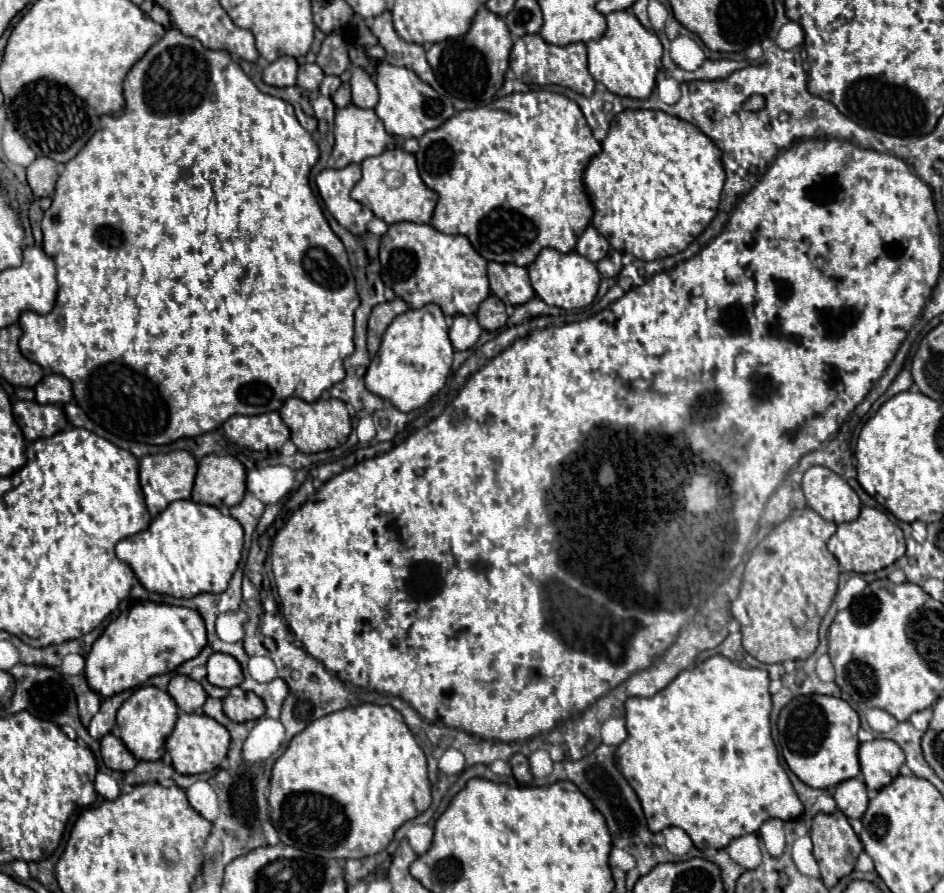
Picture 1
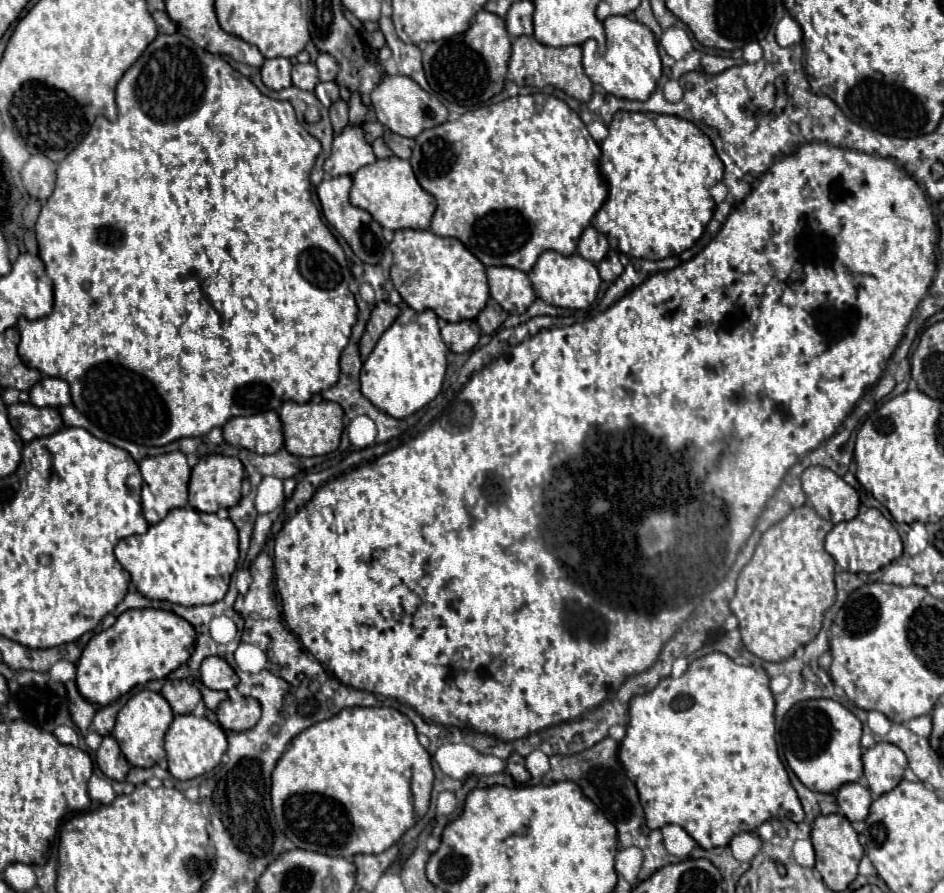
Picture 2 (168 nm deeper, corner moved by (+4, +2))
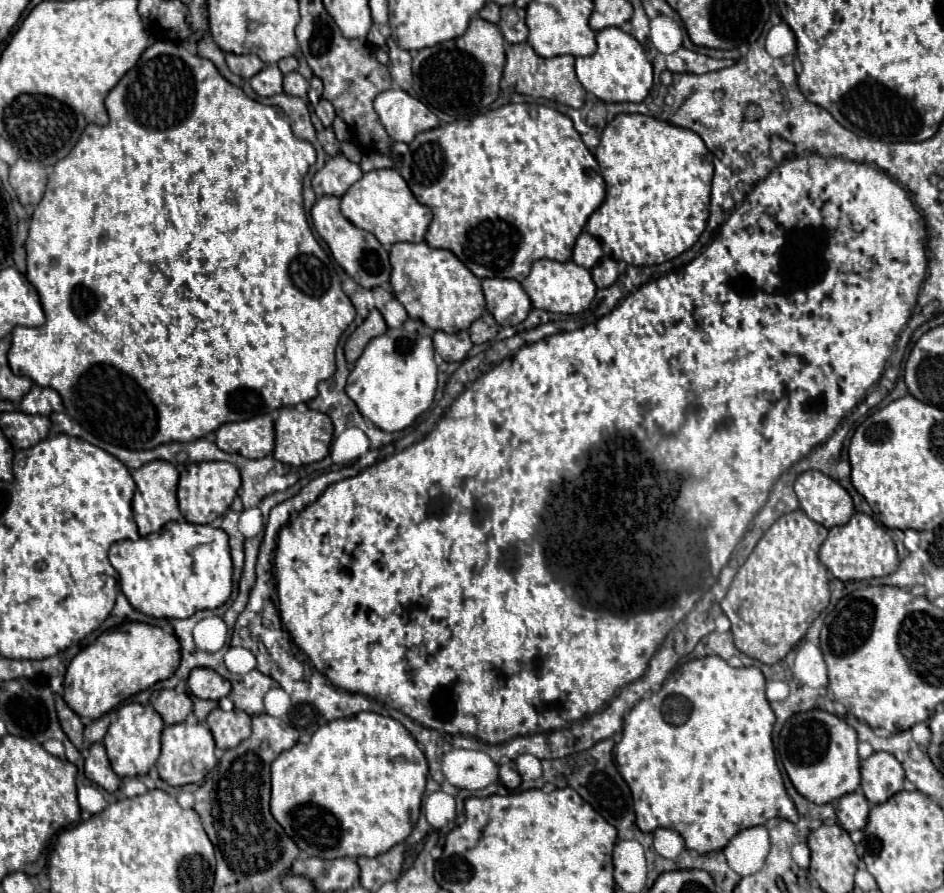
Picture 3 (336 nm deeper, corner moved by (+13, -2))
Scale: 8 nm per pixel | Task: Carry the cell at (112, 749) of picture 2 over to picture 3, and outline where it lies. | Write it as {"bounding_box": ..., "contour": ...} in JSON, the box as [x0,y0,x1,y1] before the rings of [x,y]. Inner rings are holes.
{"bounding_box":[85,743,119,793],"contour":[[[101,743],[91,745],[91,749],[89,749],[89,755],[85,759],[85,777],[89,781],[97,783],[99,787],[103,787],[107,793],[117,791],[117,787],[119,787],[119,777],[113,773],[105,747]]]}

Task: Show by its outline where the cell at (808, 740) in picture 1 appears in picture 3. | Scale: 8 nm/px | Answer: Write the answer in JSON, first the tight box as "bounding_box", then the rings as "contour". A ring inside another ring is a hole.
{"bounding_box":[779,709,861,805],"contour":[[[813,709],[807,713],[797,713],[785,723],[779,739],[779,755],[793,787],[805,799],[823,805],[833,803],[839,797],[859,789],[861,775],[859,775],[857,743],[859,743],[857,733],[851,725],[847,725],[837,715]]]}

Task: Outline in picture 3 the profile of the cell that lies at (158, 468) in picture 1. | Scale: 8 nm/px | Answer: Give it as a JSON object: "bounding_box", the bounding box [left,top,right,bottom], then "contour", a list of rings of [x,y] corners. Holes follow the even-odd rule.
{"bounding_box":[133,461,183,537],"contour":[[[151,461],[133,471],[133,481],[135,481],[137,489],[141,491],[141,495],[133,499],[133,513],[135,513],[135,521],[137,521],[141,537],[163,529],[163,525],[167,525],[169,521],[183,519],[183,515],[179,513],[179,507],[177,507],[179,471],[175,469],[175,465],[171,465],[169,461]]]}

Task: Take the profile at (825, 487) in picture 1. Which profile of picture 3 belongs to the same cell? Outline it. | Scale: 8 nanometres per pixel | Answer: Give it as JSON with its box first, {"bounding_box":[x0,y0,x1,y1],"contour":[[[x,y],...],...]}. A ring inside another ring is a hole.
{"bounding_box":[795,471,853,529],"contour":[[[805,471],[795,481],[795,493],[809,519],[831,529],[853,517],[853,499],[843,485],[821,471]]]}

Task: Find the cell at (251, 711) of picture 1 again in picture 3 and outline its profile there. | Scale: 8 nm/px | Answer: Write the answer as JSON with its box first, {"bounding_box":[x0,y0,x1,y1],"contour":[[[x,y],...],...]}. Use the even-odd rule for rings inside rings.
{"bounding_box":[207,707,251,751],"contour":[[[217,707],[207,715],[207,727],[211,729],[217,747],[221,751],[227,751],[237,747],[251,735],[251,717],[247,717],[247,713],[239,709],[225,713]]]}

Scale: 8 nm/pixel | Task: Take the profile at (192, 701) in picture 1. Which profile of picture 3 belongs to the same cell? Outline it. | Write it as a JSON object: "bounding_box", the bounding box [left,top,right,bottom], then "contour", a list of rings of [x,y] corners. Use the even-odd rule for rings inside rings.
{"bounding_box":[149,689,193,725],"contour":[[[175,689],[153,691],[149,703],[163,717],[165,725],[183,723],[185,717],[193,711],[191,697],[187,693],[177,693]]]}

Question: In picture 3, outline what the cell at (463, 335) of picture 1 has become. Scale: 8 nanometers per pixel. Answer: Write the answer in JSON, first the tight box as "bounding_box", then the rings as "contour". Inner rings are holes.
{"bounding_box":[433,331,473,361],"contour":[[[435,331],[433,335],[433,345],[435,351],[447,361],[463,361],[469,353],[469,349],[473,347],[469,333],[467,331],[459,331],[459,333],[443,333],[443,331]]]}

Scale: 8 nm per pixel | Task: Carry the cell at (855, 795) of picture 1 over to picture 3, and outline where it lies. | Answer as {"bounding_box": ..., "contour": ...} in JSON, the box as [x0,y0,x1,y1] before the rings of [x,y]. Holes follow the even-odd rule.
{"bounding_box":[835,791,869,833],"contour":[[[859,791],[843,795],[841,799],[837,799],[835,811],[837,811],[837,819],[839,819],[841,827],[849,833],[855,829],[863,829],[867,825],[869,803],[867,803],[865,795]]]}

